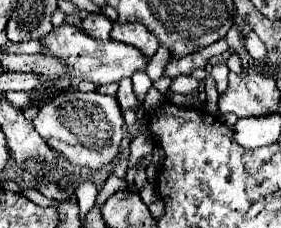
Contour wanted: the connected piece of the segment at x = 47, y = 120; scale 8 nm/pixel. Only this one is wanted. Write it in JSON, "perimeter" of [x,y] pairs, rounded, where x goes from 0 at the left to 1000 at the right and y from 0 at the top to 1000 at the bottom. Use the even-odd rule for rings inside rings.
{"perimeter":[[[231,404],[189,430],[189,447],[146,465],[139,500],[117,518],[117,544],[139,596],[181,649],[224,675],[253,719],[302,728],[317,746],[359,746],[395,719],[416,693],[431,614],[445,596],[416,430],[352,404]]]}

